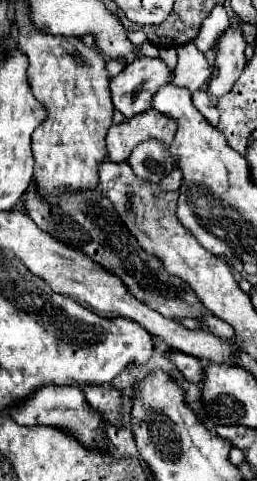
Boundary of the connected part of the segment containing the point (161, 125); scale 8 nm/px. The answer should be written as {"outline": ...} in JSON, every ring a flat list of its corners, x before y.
{"outline":[[149,109,147,113,139,113,139,117,129,119,121,125,111,125,107,133,107,151,113,163,123,163,133,147,143,141,157,139,163,143,165,149,171,147,175,137,175,121,165,117,157,109]]}

